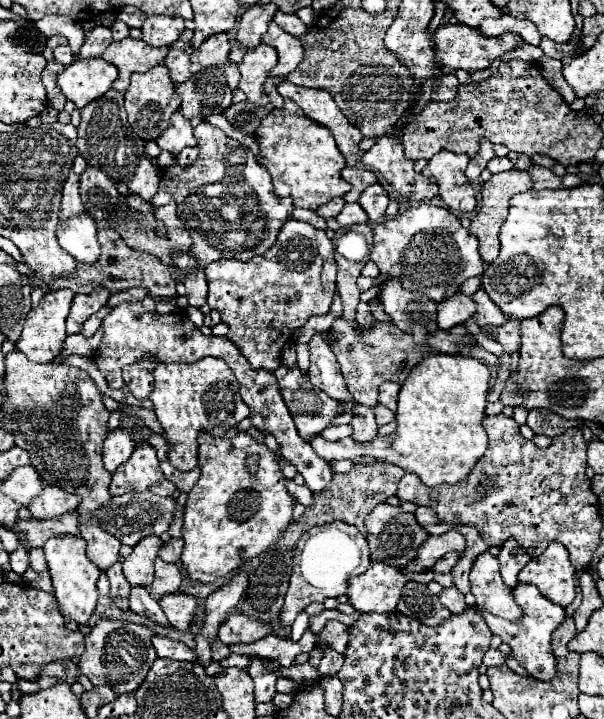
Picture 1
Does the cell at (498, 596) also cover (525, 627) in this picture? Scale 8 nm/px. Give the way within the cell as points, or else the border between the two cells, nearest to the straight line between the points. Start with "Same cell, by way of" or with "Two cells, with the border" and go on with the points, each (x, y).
Two cells, with the border (481, 611), (486, 611), (498, 618), (509, 621), (518, 621), (523, 616), (523, 610), (514, 600), (513, 589)

